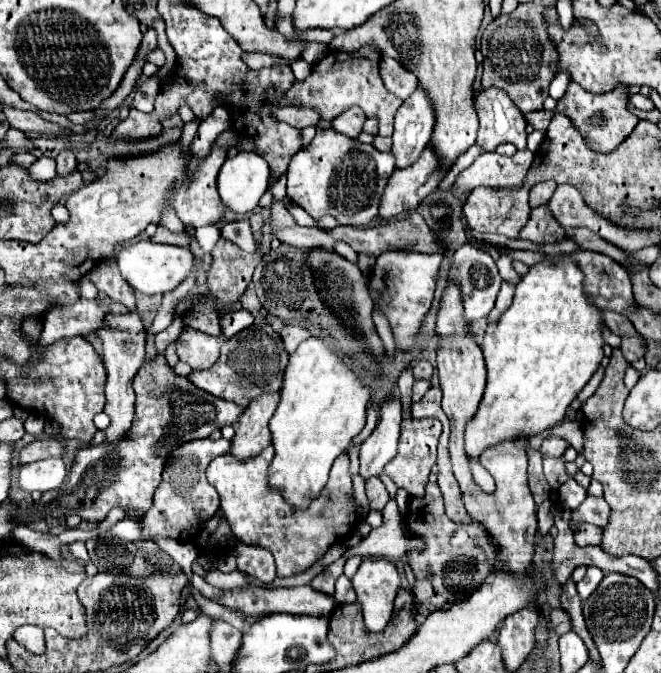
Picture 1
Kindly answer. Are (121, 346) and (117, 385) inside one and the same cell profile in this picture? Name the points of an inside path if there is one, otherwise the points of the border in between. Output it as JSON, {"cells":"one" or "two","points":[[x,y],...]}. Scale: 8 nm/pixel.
{"cells":"one","points":[[115,376]]}

